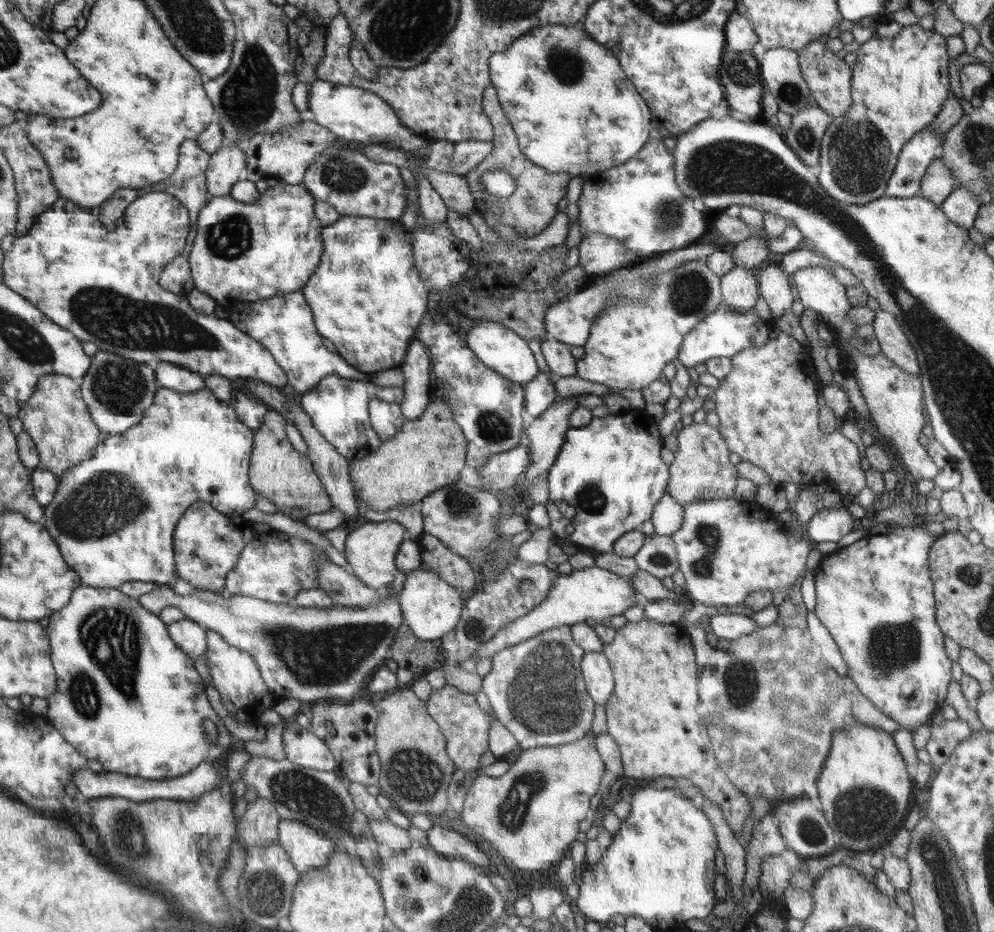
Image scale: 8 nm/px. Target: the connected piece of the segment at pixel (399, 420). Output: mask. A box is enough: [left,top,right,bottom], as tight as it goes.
[370,398,404,441]

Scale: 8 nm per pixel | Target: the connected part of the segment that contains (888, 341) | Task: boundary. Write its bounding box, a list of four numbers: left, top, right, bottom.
[871,309,920,376]

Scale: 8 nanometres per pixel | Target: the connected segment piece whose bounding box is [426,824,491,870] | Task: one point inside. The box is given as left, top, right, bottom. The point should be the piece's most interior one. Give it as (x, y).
(454, 844)

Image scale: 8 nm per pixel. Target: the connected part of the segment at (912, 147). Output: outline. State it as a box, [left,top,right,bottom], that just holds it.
[884,128,943,198]

